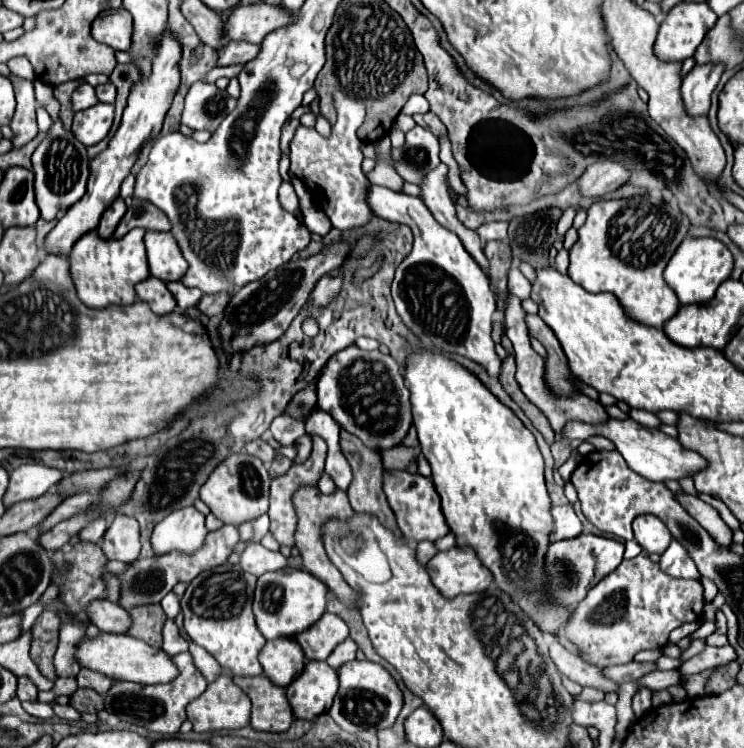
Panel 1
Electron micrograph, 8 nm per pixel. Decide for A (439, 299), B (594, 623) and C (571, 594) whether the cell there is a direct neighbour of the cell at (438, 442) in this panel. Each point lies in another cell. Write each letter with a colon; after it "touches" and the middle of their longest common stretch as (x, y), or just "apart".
A: touches (434, 349)
B: touches (569, 617)
C: touches (543, 568)

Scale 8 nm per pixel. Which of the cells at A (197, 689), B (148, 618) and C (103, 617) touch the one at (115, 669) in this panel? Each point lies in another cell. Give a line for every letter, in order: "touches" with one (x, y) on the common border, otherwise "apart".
A: touches (157, 683)
B: touches (144, 641)
C: touches (112, 633)

